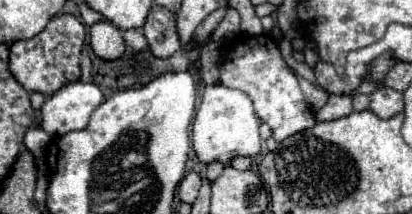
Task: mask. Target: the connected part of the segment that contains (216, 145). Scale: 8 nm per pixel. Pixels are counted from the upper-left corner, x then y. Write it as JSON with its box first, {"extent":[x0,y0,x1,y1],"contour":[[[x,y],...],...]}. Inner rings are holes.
{"extent":[192,84,260,162],"contour":[[[222,84],[206,86],[202,104],[196,112],[192,124],[192,142],[196,156],[202,162],[228,162],[232,156],[256,156],[260,152],[260,136],[258,136],[260,120],[254,114],[252,100],[242,90],[232,90]]]}

